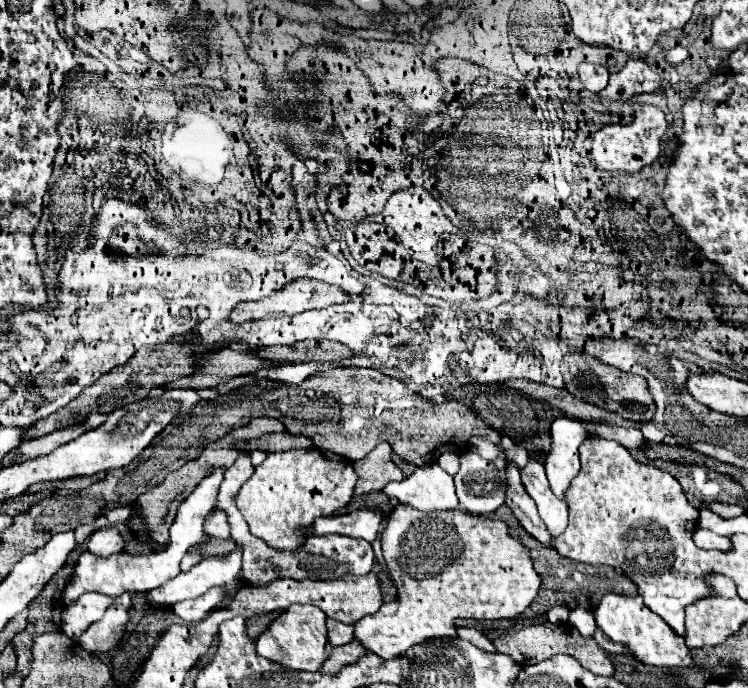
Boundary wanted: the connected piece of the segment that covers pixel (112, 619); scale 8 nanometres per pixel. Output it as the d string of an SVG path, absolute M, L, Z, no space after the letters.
M128 593L114 599L114 603L106 609L106 615L92 623L80 637L80 645L88 653L106 653L118 645L122 639L126 625L130 621L128 609L132 607L132 599Z

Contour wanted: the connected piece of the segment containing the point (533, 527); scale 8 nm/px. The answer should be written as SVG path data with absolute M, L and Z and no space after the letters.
M514 465L506 467L506 475L508 475L508 495L506 495L506 505L512 509L514 517L518 519L518 523L540 543L544 543L546 547L552 547L554 537L548 533L548 529L544 527L544 521L538 517L536 511L536 503L532 501L532 497L528 497L528 493L524 491L524 485L520 481L520 471Z

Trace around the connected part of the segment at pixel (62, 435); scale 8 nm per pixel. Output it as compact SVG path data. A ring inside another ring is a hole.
M82 423L72 425L72 427L64 427L64 429L54 431L54 433L50 433L50 435L36 437L36 439L30 439L30 441L24 441L24 443L18 447L18 451L16 451L14 455L8 455L8 457L20 457L20 461L22 461L22 459L32 461L32 459L38 459L38 457L48 455L50 451L58 449L60 445L70 443L72 439L80 437L80 435L86 433L86 431L88 431L88 429L86 429Z

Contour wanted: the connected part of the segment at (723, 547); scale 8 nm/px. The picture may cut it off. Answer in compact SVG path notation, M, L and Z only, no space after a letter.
M696 529L694 533L694 543L700 547L700 549L718 549L718 551L728 551L732 547L730 539L728 537L722 537L722 535L716 535L708 529Z

